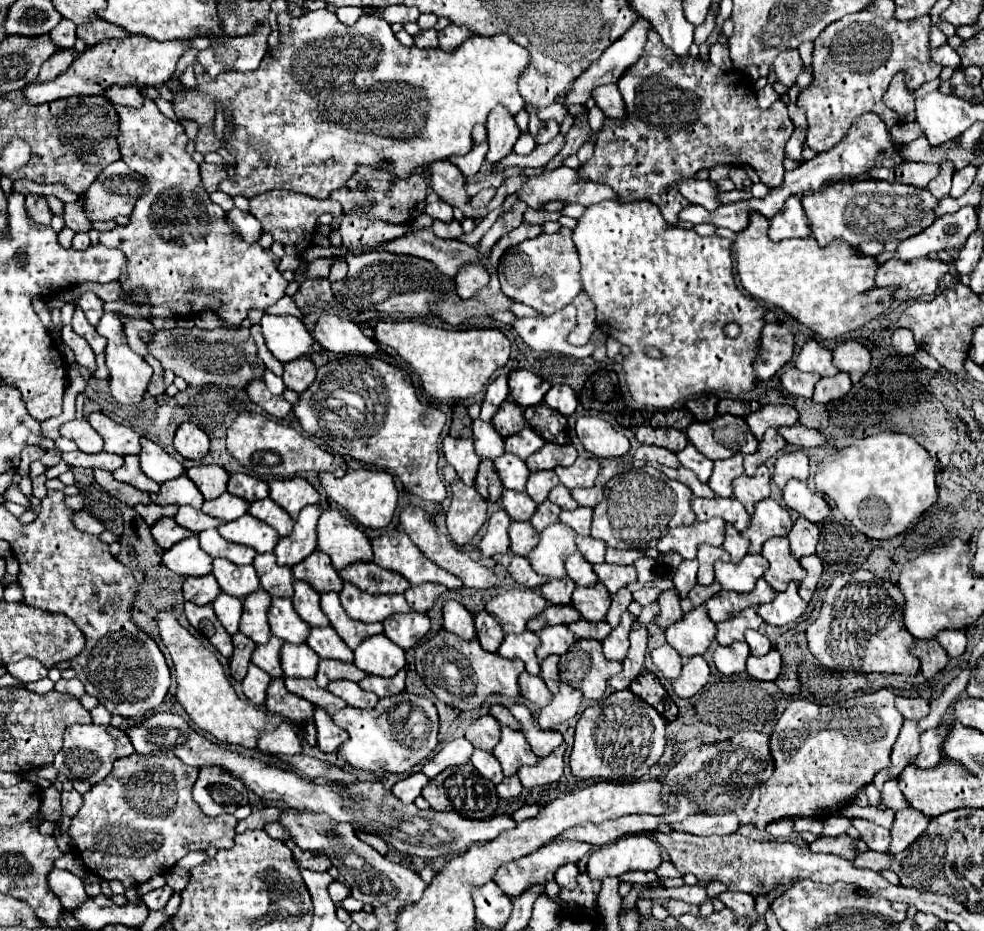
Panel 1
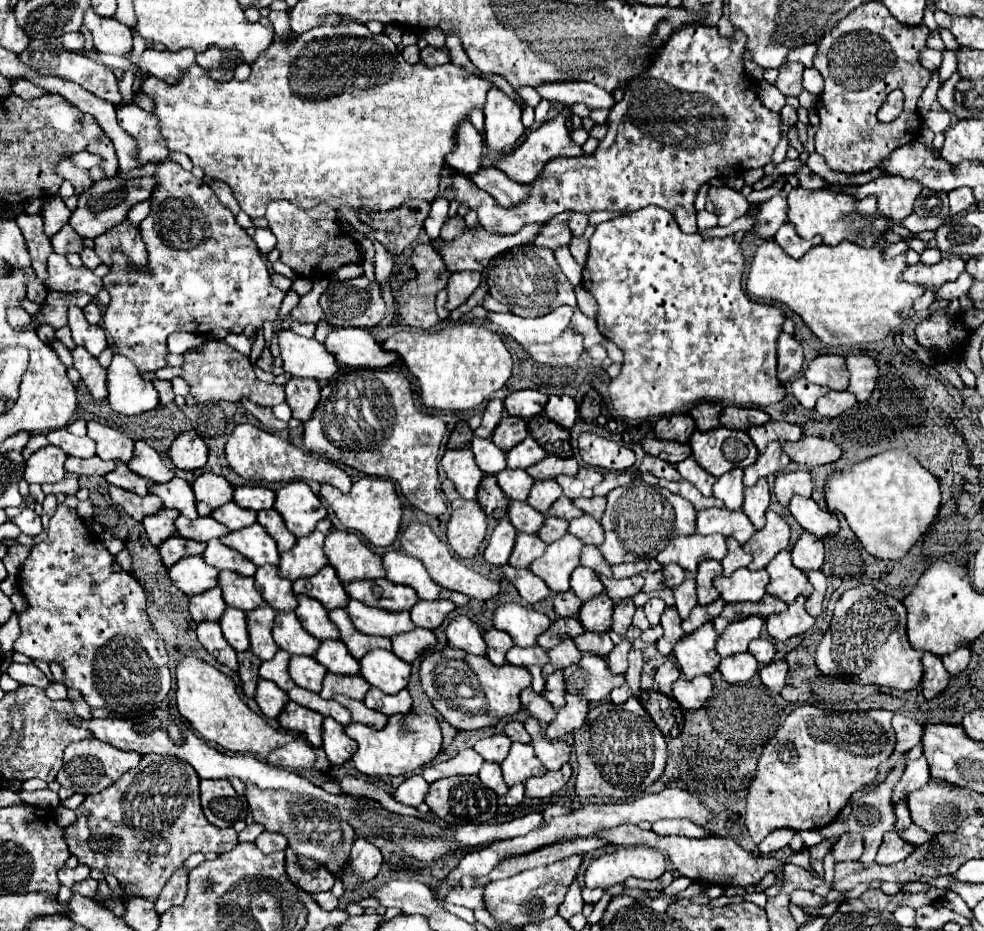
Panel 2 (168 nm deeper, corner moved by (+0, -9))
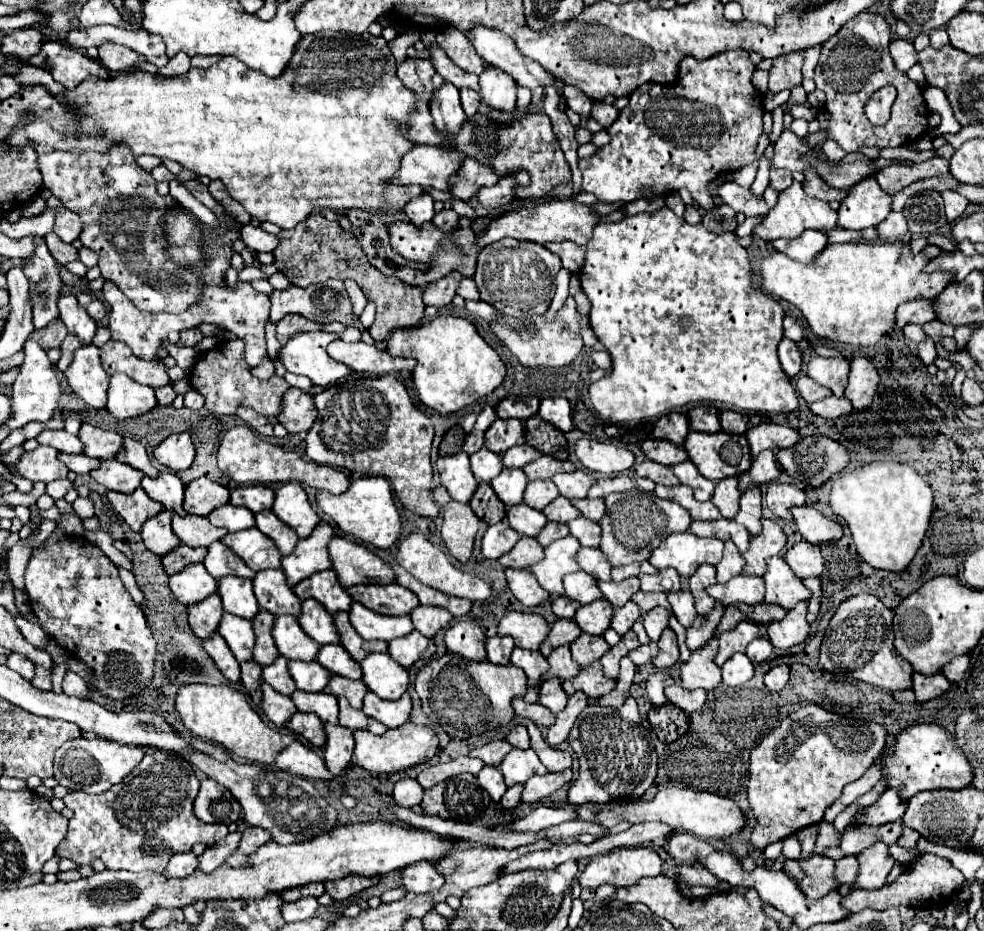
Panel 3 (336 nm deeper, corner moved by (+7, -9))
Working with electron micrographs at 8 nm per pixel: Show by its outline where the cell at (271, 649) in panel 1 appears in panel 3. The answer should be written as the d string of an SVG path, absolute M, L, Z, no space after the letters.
M278 657L272 665L264 667L262 677L268 685L272 685L282 695L292 695L292 691L296 691L294 679L288 673L288 659L286 657Z

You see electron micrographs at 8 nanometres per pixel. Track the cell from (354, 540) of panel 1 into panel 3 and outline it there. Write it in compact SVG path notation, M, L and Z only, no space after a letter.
M334 537L328 545L332 557L332 569L338 573L338 581L344 589L352 585L388 585L394 583L396 573L378 555L364 545Z

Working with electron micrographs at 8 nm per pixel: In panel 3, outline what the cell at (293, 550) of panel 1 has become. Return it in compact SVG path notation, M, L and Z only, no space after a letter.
M320 521L310 537L300 539L296 549L288 557L282 557L282 569L290 587L296 587L296 583L310 577L312 573L318 573L320 569L332 567L332 559L328 555L328 543L332 537L334 529Z

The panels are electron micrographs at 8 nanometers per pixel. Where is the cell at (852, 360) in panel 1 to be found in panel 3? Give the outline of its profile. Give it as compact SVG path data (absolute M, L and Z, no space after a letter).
M856 357L852 361L852 369L850 369L850 381L848 387L844 391L844 397L852 403L852 407L856 411L868 409L874 395L878 389L878 371L876 367L864 359L864 357Z

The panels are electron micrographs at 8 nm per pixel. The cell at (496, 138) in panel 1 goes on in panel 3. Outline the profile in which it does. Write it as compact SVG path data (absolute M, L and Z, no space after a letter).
M488 67L480 75L480 95L482 99L500 111L514 111L516 105L516 83L504 75L498 67Z

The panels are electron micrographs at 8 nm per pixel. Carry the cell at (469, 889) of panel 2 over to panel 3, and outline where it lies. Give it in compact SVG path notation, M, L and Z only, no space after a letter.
M416 863L402 871L402 889L414 893L430 893L444 885L444 877L438 875L434 863Z

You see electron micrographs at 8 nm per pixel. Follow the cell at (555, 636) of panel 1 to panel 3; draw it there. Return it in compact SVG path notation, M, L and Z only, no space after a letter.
M566 645L556 649L556 651L552 651L552 655L548 657L548 663L550 663L550 669L544 675L544 679L552 679L552 677L572 679L580 671L578 663L570 655L570 647L566 647Z

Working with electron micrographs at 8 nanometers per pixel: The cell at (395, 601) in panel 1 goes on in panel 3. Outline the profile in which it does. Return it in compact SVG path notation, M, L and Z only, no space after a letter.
M354 603L350 609L350 623L364 639L382 639L392 641L414 631L410 615L406 617L386 617L380 615L362 603Z

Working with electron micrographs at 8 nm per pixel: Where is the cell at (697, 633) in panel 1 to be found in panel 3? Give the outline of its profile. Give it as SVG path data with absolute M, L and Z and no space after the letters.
M710 639L702 649L694 651L690 661L680 667L680 685L686 689L706 689L714 691L722 683L720 667L714 663L718 651L718 639Z

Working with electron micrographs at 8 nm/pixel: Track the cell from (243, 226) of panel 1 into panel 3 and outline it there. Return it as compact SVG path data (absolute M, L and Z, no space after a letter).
M244 225L240 229L240 235L242 235L242 241L246 243L246 247L256 251L256 253L260 253L260 251L272 253L278 247L278 243L280 243L276 235L270 235L264 229L252 227L252 225Z

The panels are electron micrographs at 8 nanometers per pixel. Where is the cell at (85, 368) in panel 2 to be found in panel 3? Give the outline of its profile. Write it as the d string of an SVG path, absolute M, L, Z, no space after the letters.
M90 343L88 347L80 347L64 375L72 393L78 395L86 405L94 409L106 407L106 391L110 377L102 369L96 345Z

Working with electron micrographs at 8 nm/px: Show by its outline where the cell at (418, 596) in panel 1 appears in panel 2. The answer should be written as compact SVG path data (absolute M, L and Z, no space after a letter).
M437 599L437 601L419 601L415 607L411 607L409 613L417 627L437 629L453 609L455 605L451 601Z

